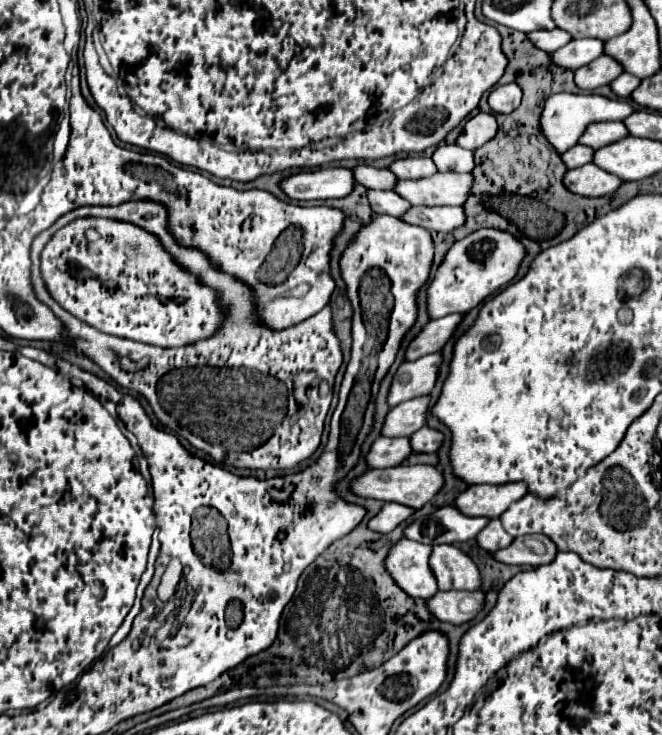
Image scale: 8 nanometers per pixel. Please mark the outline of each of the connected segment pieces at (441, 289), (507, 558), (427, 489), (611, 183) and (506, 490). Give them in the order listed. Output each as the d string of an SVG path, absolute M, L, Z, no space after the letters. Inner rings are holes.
M481 228L455 242L427 290L430 319L441 318L450 313L466 313L479 306L485 298L495 294L517 276L525 254L527 250L517 236L497 228Z
M519 536L513 540L513 544L509 548L503 548L501 552L495 554L495 558L499 562L505 562L505 564L529 564L529 566L543 566L543 564L549 564L553 562L557 556L557 546L553 540L549 540L547 536ZM529 538L537 538L541 542L545 542L547 546L547 554L543 556L535 556L529 552L529 548L525 546L525 540Z
M401 464L401 466L393 466L393 468L383 468L383 470L369 470L367 474L363 474L361 478L357 478L351 488L355 494L363 496L363 498L377 498L383 502L399 502L411 508L423 508L427 502L433 500L433 496L439 494L439 490L445 486L445 478L443 474L429 464Z
M585 164L581 168L569 170L563 176L563 184L573 192L573 194L581 194L581 196L607 196L611 192L615 192L623 180L601 170L595 164Z
M509 482L509 484L475 484L469 486L455 504L469 516L489 516L499 518L513 502L523 498L529 492L525 482Z

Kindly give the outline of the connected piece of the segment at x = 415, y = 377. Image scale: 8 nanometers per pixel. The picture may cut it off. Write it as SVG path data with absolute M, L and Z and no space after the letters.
M441 352L421 356L413 362L403 362L395 372L389 390L389 406L397 406L405 400L429 394L437 382L441 364L443 364Z

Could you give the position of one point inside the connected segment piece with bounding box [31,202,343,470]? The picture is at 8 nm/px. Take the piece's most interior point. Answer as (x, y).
(126, 284)

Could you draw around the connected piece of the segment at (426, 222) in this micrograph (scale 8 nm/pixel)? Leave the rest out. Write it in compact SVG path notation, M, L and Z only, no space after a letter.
M413 206L401 220L435 232L453 232L465 224L463 206Z

